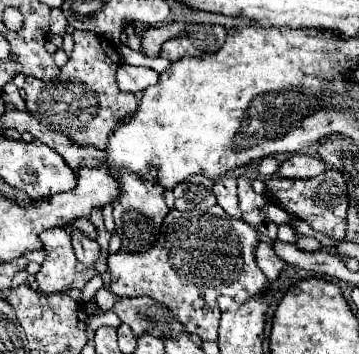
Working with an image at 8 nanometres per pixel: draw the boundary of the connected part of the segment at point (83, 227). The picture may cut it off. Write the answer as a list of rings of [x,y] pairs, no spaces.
[[[76,219],[76,221],[72,223],[72,229],[80,231],[80,233],[86,235],[88,239],[96,239],[96,229],[94,229],[94,225],[92,225],[88,219]]]

